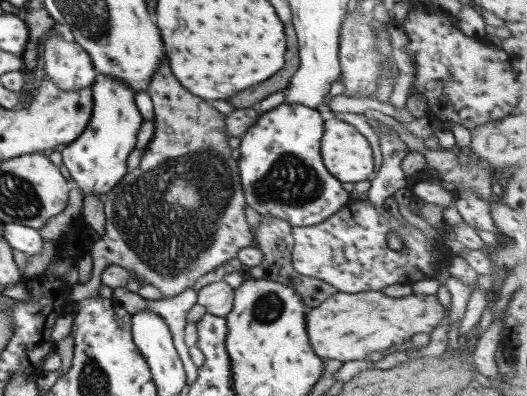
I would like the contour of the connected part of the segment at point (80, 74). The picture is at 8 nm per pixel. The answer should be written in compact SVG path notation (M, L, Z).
M53 35L44 44L44 66L47 77L63 91L91 87L97 70L90 55L75 40Z

